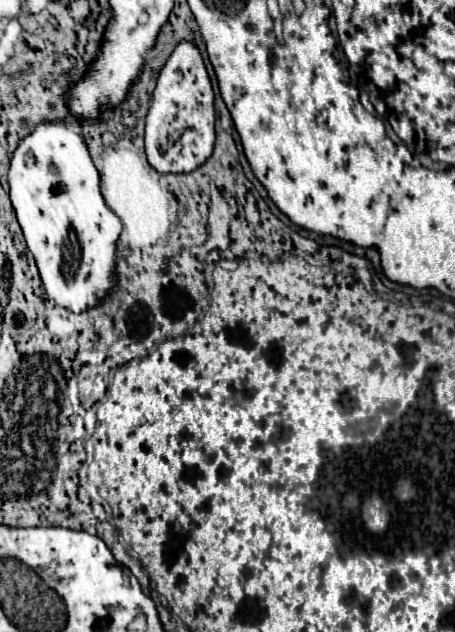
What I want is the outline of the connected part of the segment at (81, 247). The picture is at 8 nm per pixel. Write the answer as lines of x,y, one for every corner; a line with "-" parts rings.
66,118
64,120
58,120
58,122
40,122
32,134
28,134
26,138
20,140
18,148
14,150
12,154
12,160
10,160
10,172
8,172
8,184
10,184
10,200
12,200
12,206
16,210
16,216
18,216
18,222
22,226
22,232
24,232
24,238
26,238
26,244
28,244
28,250
34,254
36,258
36,264
38,264
38,270
40,270
40,278
42,278
42,284
46,288
46,294
60,306
72,310
72,312
82,312
90,306
96,306
96,302
100,302
110,290
112,290
112,274
114,274
114,250
116,250
116,240
120,236
120,230
122,230
122,222
120,218
106,206
104,198
102,198
102,192
100,192
100,174
92,162
92,156
90,156
90,150
88,150
88,144
86,144
86,138
82,136
80,132
80,124
68,124

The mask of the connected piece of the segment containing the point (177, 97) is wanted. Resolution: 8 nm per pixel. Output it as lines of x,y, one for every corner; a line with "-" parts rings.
180,42
160,70
156,90
146,116
146,156
162,174
192,172
200,168
216,142
214,90
204,66
204,58
194,42

